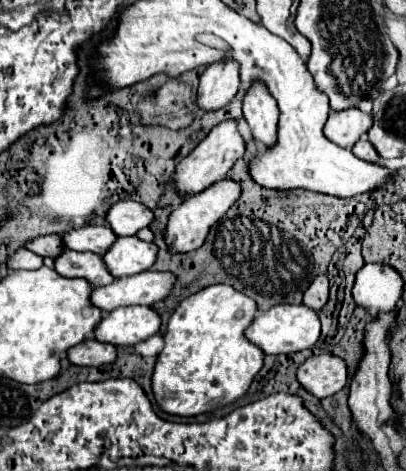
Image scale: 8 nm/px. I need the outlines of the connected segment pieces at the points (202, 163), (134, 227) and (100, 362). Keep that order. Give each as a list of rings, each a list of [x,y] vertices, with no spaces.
[[[224,120],[220,122],[218,126],[214,126],[210,130],[210,134],[176,166],[176,174],[174,174],[174,180],[176,180],[176,188],[190,196],[190,194],[196,194],[196,192],[202,192],[204,188],[208,188],[210,184],[222,180],[226,176],[226,172],[234,166],[234,162],[238,158],[242,158],[246,152],[246,142],[244,138],[240,136],[240,130],[238,130],[238,120]]]
[[[120,200],[114,204],[114,208],[108,210],[106,220],[118,236],[134,236],[140,228],[154,222],[154,212],[140,202]]]
[[[94,338],[84,340],[68,350],[68,360],[76,366],[104,366],[116,362],[118,348],[112,344],[98,342]]]

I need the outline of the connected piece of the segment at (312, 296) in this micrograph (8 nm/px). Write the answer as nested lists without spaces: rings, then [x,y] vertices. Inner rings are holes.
[[[316,276],[308,292],[304,294],[304,304],[312,310],[322,310],[324,304],[328,302],[328,290],[330,290],[328,276]]]

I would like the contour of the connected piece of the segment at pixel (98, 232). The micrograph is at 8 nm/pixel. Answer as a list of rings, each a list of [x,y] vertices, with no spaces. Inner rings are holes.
[[[84,226],[78,230],[70,230],[62,236],[64,246],[70,250],[86,250],[94,254],[106,254],[110,250],[110,244],[118,240],[118,236],[108,226]]]

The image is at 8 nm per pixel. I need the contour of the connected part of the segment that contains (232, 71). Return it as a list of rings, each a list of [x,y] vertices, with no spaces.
[[[226,60],[222,64],[212,64],[200,76],[196,104],[206,112],[220,110],[226,104],[230,104],[238,88],[240,88],[238,64],[234,64],[232,60]]]

